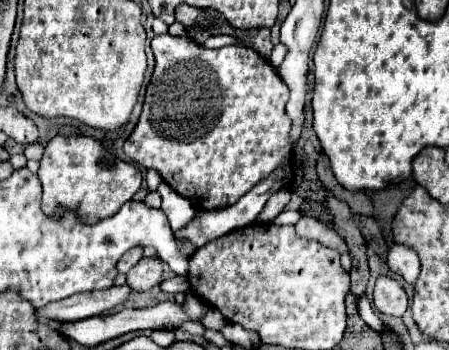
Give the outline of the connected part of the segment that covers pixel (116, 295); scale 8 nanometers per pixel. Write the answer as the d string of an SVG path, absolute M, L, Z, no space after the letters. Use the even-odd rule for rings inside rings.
M128 284L124 286L112 286L110 290L96 290L90 294L74 294L70 298L50 302L42 308L36 308L34 314L52 322L76 322L92 316L100 316L110 312L112 308L124 304L130 296L132 288Z

